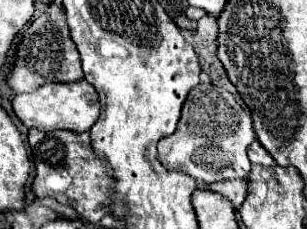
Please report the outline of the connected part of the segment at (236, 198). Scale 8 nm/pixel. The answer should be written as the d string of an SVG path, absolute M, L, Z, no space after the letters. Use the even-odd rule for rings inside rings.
M245 180L213 182L213 184L205 184L203 188L205 188L205 190L211 190L211 192L219 192L219 194L223 194L225 198L229 198L235 210L239 210L239 206L243 204L243 200L245 200L245 196L247 196L247 184L245 184Z

